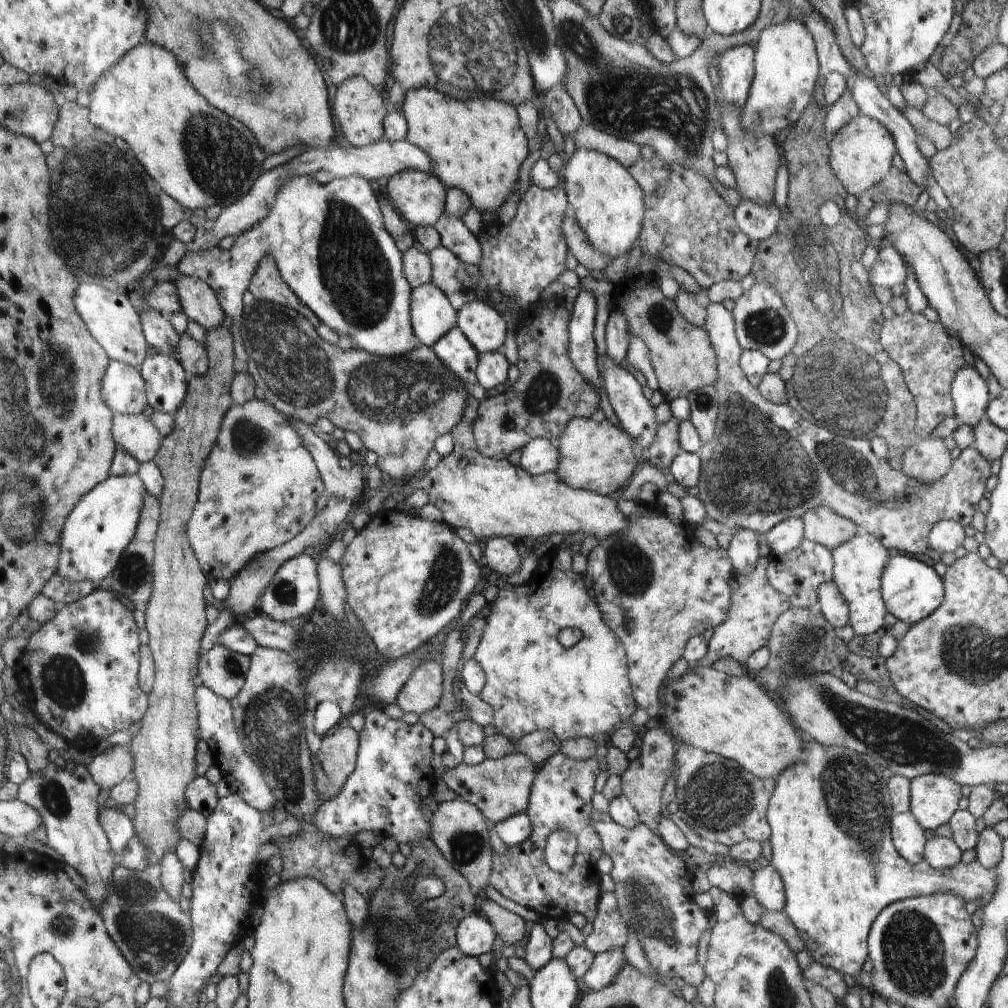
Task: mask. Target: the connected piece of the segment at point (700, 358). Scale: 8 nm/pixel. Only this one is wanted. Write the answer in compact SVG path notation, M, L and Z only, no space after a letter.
M638 273L627 274L618 284L614 284L611 299L613 308L625 315L629 334L640 338L647 347L659 391L667 401L679 397L687 398L701 387L715 386L719 376L717 372L717 354L711 344L709 333L704 328L697 328L695 325L689 324L679 314L674 300L667 299L661 292L657 278L648 278Z

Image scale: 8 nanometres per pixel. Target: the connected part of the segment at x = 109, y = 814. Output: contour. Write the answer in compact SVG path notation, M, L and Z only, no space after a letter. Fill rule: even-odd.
M118 806L102 810L102 824L107 830L114 853L119 857L127 852L132 840L137 836L135 823Z

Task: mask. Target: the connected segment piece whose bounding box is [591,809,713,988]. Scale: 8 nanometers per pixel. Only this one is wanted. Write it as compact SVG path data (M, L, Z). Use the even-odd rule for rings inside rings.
M593 809L591 826L603 841L604 853L614 861L614 868L610 875L616 883L613 894L622 919L628 929L631 927L635 930L654 971L666 979L680 977L686 985L692 987L697 988L704 984L704 980L708 980L708 972L705 972L704 964L700 964L700 944L704 944L704 936L708 936L708 932L712 932L710 916L713 915L713 912L700 908L700 904L696 904L694 896L688 896L688 882L696 880L695 868L690 866L691 862L684 854L668 849L660 834L651 832L643 823L639 823L635 828L626 829L612 820L609 812L598 812Z

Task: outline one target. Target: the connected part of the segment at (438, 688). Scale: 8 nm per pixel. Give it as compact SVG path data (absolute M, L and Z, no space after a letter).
M426 660L411 676L395 703L404 711L422 715L432 711L442 694L442 670L439 662Z

